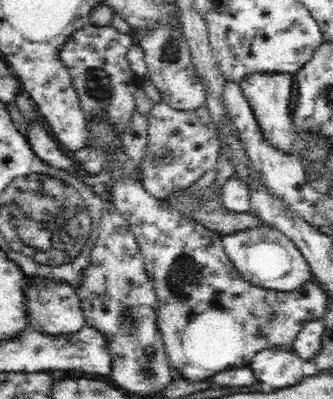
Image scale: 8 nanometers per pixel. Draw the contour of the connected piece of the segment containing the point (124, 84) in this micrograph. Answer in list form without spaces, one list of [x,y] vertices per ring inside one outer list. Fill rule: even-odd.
[[[89,23],[66,40],[59,54],[68,67],[81,109],[87,116],[112,121],[114,129],[120,135],[128,128],[132,113],[136,109],[134,92],[140,88],[142,81],[142,78],[132,71],[127,59],[130,47],[134,44],[136,39],[132,32],[122,33],[112,25],[98,27]]]

